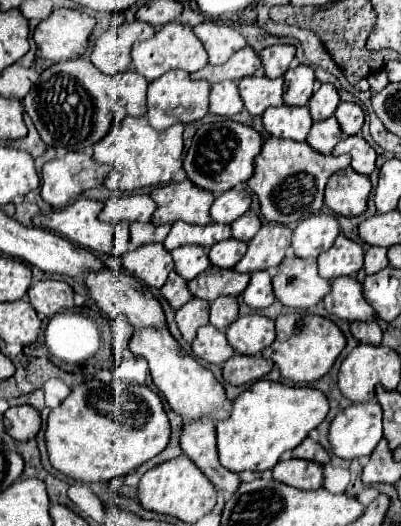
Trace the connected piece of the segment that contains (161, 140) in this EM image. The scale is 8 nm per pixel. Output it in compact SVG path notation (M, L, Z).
M124 118L118 128L112 128L94 146L94 160L98 160L100 164L110 164L114 168L104 180L104 185L112 192L119 191L119 188L122 192L132 192L136 188L168 184L174 172L182 168L182 132L184 124L174 124L158 132L146 118Z

